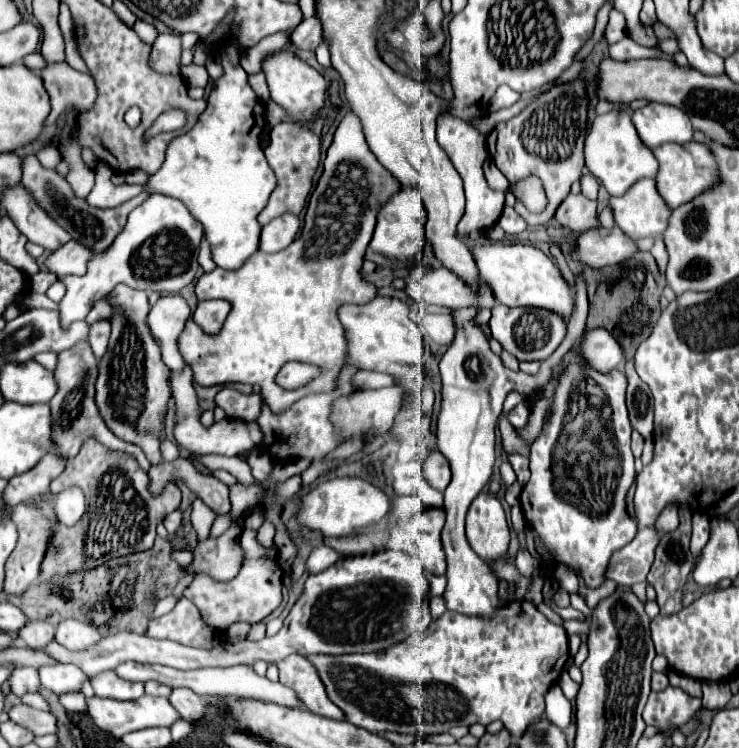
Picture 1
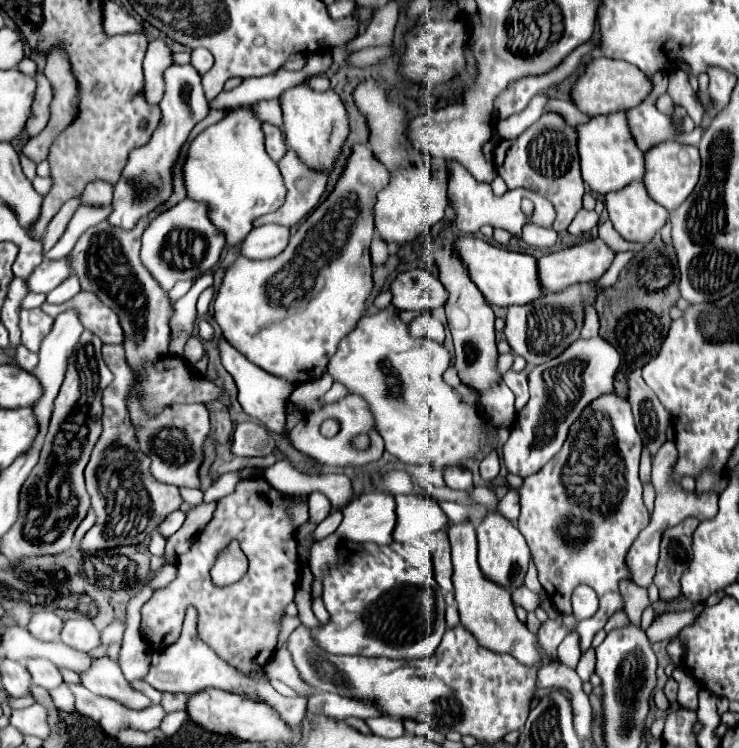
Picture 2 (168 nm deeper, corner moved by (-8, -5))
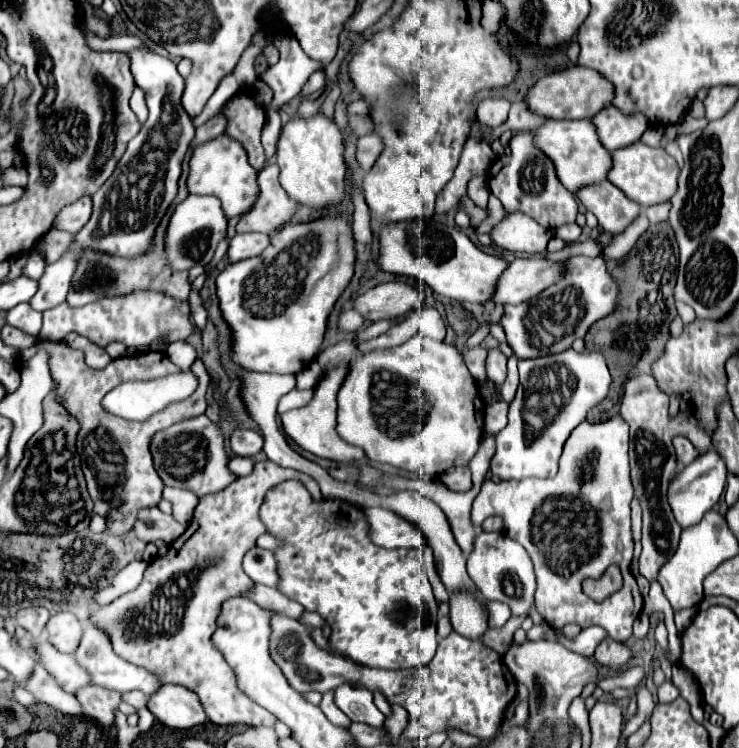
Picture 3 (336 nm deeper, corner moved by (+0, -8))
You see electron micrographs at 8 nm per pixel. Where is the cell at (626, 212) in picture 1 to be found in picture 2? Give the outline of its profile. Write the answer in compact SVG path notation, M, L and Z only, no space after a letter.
M632 181L616 193L606 193L604 203L614 229L626 241L648 243L668 219L668 211L648 197L640 181Z

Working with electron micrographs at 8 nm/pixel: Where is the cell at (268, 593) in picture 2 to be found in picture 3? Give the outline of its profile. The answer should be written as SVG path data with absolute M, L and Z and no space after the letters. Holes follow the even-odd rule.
M270 460L258 462L250 476L236 478L222 492L200 498L188 530L168 546L168 554L164 558L150 562L142 584L136 590L116 598L112 604L102 606L92 616L92 622L108 632L118 656L156 672L166 684L170 682L194 690L200 696L210 722L218 726L274 724L274 716L238 688L234 670L214 646L212 634L216 632L216 620L222 604L230 598L244 596L244 590L252 590L254 586L242 570L242 558L256 546L256 540L266 534L266 526L260 520L260 506L266 492L272 486L292 478L300 480L308 488L312 500L318 502L322 498L316 480L308 474L282 468ZM182 580L188 582L188 588L182 588ZM164 586L176 586L176 602L164 594ZM154 600L160 600L158 614L154 614L152 608ZM162 602L166 602L166 608ZM148 606L152 618L158 618L162 632L148 634Z

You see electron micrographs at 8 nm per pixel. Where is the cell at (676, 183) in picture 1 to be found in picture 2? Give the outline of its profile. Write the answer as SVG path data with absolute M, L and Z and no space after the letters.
M664 141L660 145L654 145L652 149L648 149L644 153L644 187L648 191L648 195L660 203L664 209L674 211L676 207L682 205L682 201L692 193L692 189L696 187L698 181L698 171L700 171L700 155L698 155L698 147L692 145L680 145L676 141Z

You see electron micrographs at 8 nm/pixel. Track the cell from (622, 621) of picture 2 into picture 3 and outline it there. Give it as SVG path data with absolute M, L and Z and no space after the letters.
M694 608L680 610L680 612L676 612L676 614L674 614L674 620L676 620L676 628L678 628L678 632L684 632L684 630L690 626L690 622L692 622L694 614L696 614L696 610L694 610Z

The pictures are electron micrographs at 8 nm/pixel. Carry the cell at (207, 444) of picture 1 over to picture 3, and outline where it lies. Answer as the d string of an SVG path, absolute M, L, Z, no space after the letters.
M236 428L230 436L230 448L238 456L256 456L262 450L262 444L264 444L262 436L254 430Z

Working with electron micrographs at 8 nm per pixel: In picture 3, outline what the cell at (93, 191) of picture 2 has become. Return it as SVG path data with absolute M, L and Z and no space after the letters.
M84 196L76 200L76 204L70 204L60 210L60 214L54 220L54 228L76 234L90 220L90 214L92 214L92 198Z

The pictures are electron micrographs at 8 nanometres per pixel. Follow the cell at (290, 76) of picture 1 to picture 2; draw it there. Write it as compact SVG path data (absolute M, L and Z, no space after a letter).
M298 85L280 95L282 111L284 111L284 141L286 147L298 153L300 161L304 161L310 169L330 173L336 165L342 147L348 139L348 115L340 97L328 89L326 93L316 93L308 85Z

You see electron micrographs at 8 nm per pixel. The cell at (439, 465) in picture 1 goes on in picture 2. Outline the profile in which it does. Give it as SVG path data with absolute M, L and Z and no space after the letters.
M448 467L444 469L444 479L450 489L466 491L472 487L472 471L468 467Z

